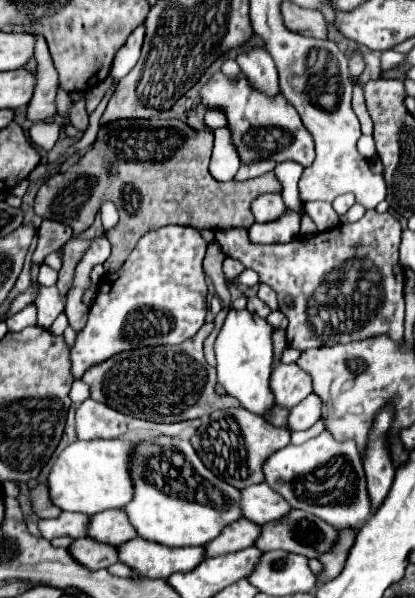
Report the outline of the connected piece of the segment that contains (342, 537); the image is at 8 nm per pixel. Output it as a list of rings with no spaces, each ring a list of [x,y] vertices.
[[[339,530],[339,540],[335,544],[335,548],[331,548],[327,554],[319,556],[319,560],[323,562],[325,566],[325,572],[323,572],[323,582],[325,580],[331,580],[335,578],[335,574],[339,574],[343,570],[343,564],[345,564],[345,558],[347,558],[347,552],[353,544],[353,532],[351,530]]]

